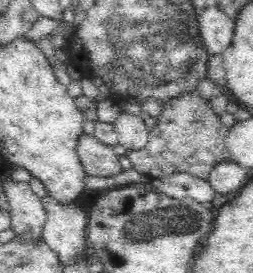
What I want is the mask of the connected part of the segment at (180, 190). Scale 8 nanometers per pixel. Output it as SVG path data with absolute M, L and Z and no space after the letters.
M178 172L158 181L155 187L158 192L163 192L169 197L175 199L190 197L204 205L207 205L215 195L207 181L201 181Z

